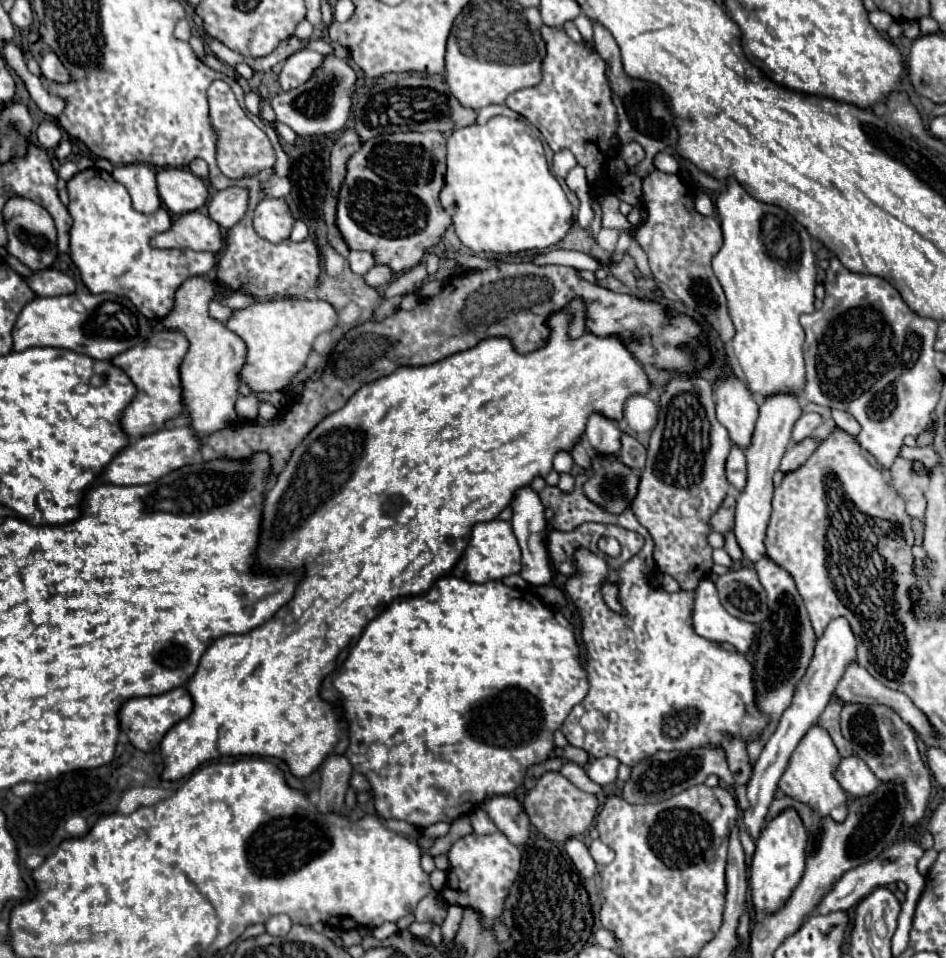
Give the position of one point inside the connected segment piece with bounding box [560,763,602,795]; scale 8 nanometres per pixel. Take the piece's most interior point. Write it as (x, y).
(575, 774)

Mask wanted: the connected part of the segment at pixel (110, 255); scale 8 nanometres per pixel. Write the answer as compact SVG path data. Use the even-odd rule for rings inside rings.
M86 169L76 173L68 181L70 205L68 211L72 215L70 229L70 259L80 269L80 277L90 293L114 293L118 297L126 297L132 305L148 319L162 319L174 307L174 293L178 287L190 277L202 277L214 269L216 257L212 253L198 253L192 249L154 249L150 247L150 239L156 233L162 233L170 227L170 215L164 207L158 213L144 215L132 209L130 195L124 185L120 185L108 171L102 169Z

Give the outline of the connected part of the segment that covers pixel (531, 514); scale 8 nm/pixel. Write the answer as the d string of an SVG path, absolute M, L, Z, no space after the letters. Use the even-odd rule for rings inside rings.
M520 487L514 493L514 499L510 503L512 507L512 529L514 535L520 543L522 549L522 569L520 569L520 577L524 581L528 581L530 585L546 585L552 579L552 571L550 571L550 559L546 557L546 549L542 549L542 533L546 533L546 519L544 519L544 505L540 503L538 493L532 487Z

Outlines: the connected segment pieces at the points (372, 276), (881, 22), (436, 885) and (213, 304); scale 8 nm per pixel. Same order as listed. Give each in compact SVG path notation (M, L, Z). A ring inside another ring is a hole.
M374 265L366 275L364 275L366 283L372 285L372 287L386 287L394 275L392 275L392 269L388 265Z
M874 11L874 13L870 13L868 17L870 17L870 23L872 23L878 31L886 31L888 25L894 21L894 19L892 19L888 13L884 13L884 11Z
M434 869L434 871L430 873L430 883L432 883L432 889L434 889L434 891L442 891L442 887L446 885L446 879L448 879L448 871Z
M212 299L212 301L210 301L208 313L210 313L210 317L214 317L214 319L218 319L218 321L226 321L226 319L232 315L232 311L230 311L228 307L220 305L218 299Z

